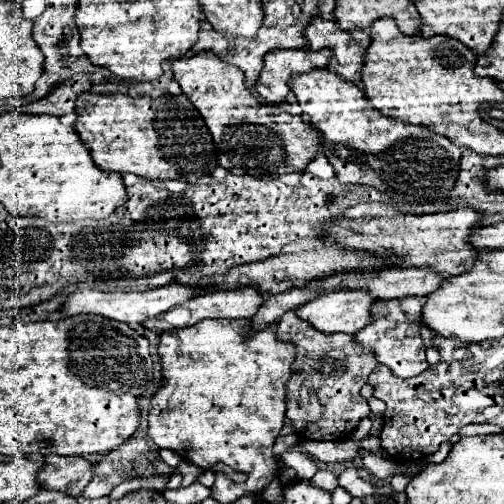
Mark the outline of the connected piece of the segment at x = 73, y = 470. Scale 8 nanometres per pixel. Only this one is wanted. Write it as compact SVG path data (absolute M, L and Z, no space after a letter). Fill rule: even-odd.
M50 454L44 458L42 472L38 472L38 484L42 484L44 490L58 490L72 498L82 496L90 478L92 464L80 456Z

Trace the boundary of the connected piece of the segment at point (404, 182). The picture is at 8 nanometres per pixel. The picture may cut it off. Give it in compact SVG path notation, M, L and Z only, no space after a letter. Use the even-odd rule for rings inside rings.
M318 68L302 76L294 76L294 80L290 80L290 90L296 94L302 114L322 134L320 150L334 166L334 172L342 184L374 186L378 190L388 192L396 204L424 204L434 198L444 198L454 188L462 150L454 146L448 138L430 132L426 126L414 126L402 120L382 116L378 110L368 106L368 100L360 90L360 86L342 80L342 76L326 68Z

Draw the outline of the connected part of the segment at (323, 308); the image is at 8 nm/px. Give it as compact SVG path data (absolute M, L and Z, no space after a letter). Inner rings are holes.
M332 292L296 310L302 320L326 334L356 334L370 322L372 300L366 292Z

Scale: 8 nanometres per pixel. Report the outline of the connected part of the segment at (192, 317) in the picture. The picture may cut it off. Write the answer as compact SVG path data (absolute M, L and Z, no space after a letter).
M236 288L236 290L218 290L218 292L206 292L202 296L196 296L194 300L188 300L186 304L180 304L178 308L170 308L170 312L162 312L162 316L150 318L146 320L142 326L162 334L162 332L170 332L170 330L178 330L178 328L186 328L186 326L194 326L200 320L206 318L252 318L256 314L256 310L262 306L262 296L256 292L256 288Z

